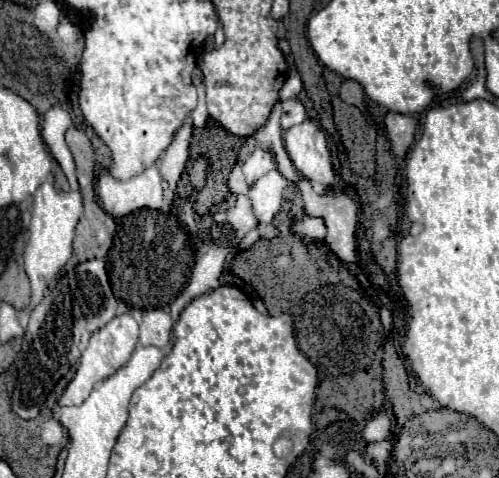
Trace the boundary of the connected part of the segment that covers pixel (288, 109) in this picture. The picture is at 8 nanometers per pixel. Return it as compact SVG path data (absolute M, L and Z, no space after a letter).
M298 98L282 102L282 128L284 130L304 122L304 118L306 118L306 110Z

